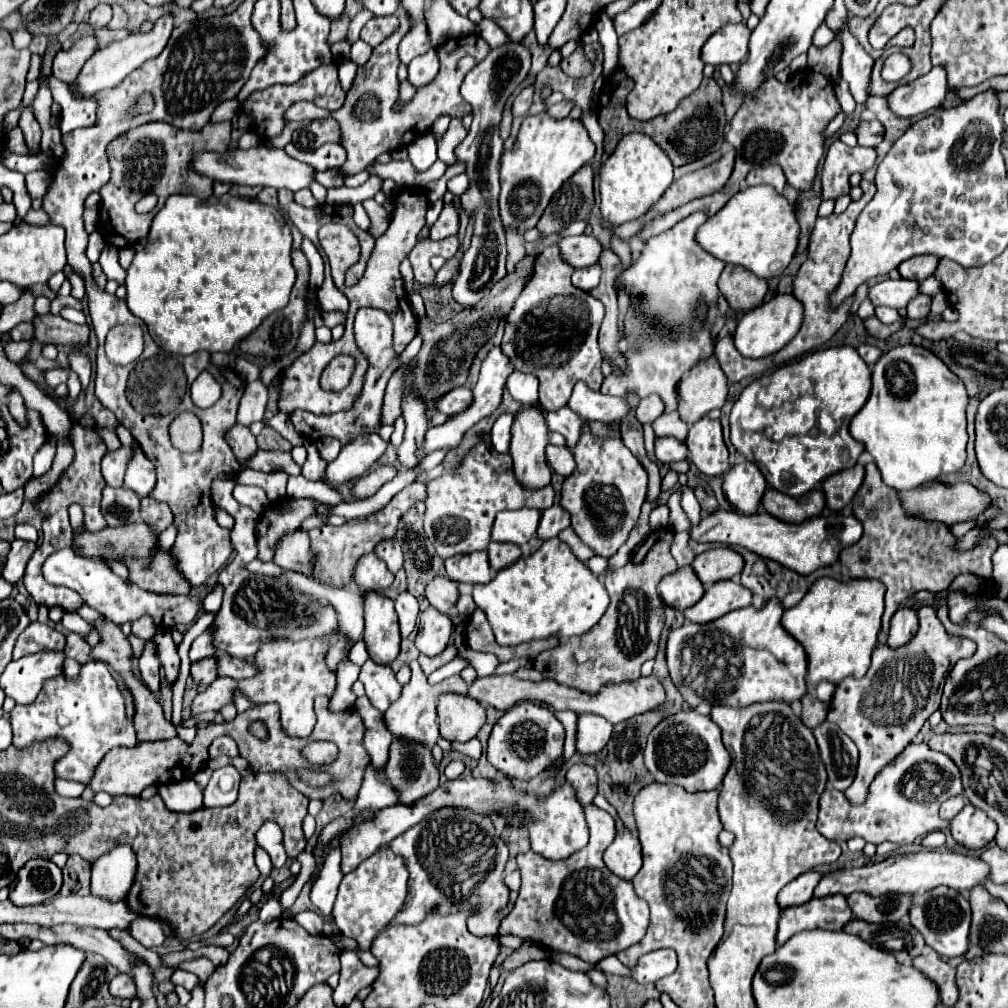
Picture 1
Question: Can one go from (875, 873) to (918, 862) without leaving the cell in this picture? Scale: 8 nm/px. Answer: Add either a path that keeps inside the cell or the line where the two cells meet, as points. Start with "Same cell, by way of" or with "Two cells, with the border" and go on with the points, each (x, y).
Same cell, by way of (896, 869)

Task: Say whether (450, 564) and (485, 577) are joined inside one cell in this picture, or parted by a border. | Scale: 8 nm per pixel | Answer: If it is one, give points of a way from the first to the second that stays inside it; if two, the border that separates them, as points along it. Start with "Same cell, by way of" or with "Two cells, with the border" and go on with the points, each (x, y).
Same cell, by way of (465, 578)

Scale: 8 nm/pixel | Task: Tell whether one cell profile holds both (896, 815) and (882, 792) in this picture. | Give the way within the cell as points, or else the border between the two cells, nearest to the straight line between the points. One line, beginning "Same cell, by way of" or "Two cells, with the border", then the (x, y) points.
Same cell, by way of (891, 804)

